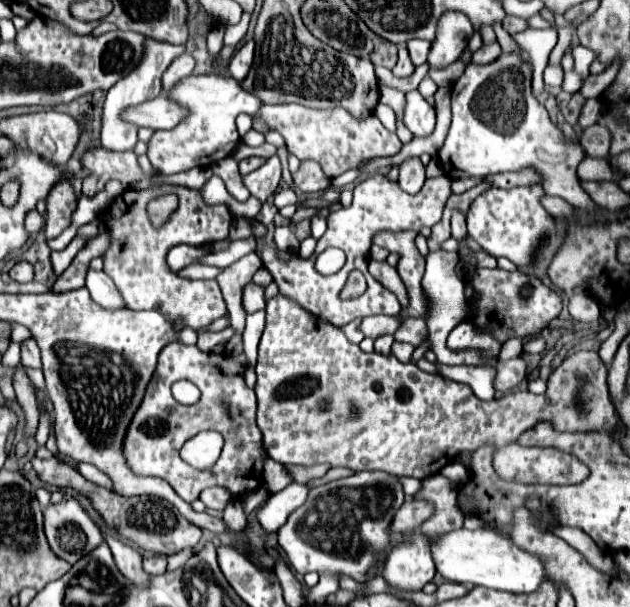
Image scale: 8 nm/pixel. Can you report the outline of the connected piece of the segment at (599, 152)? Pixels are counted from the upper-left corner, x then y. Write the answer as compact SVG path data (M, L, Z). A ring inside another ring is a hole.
M591 125L589 129L583 131L579 143L585 149L587 157L595 157L595 159L603 159L609 155L609 143L611 143L611 135L605 127L601 125Z

